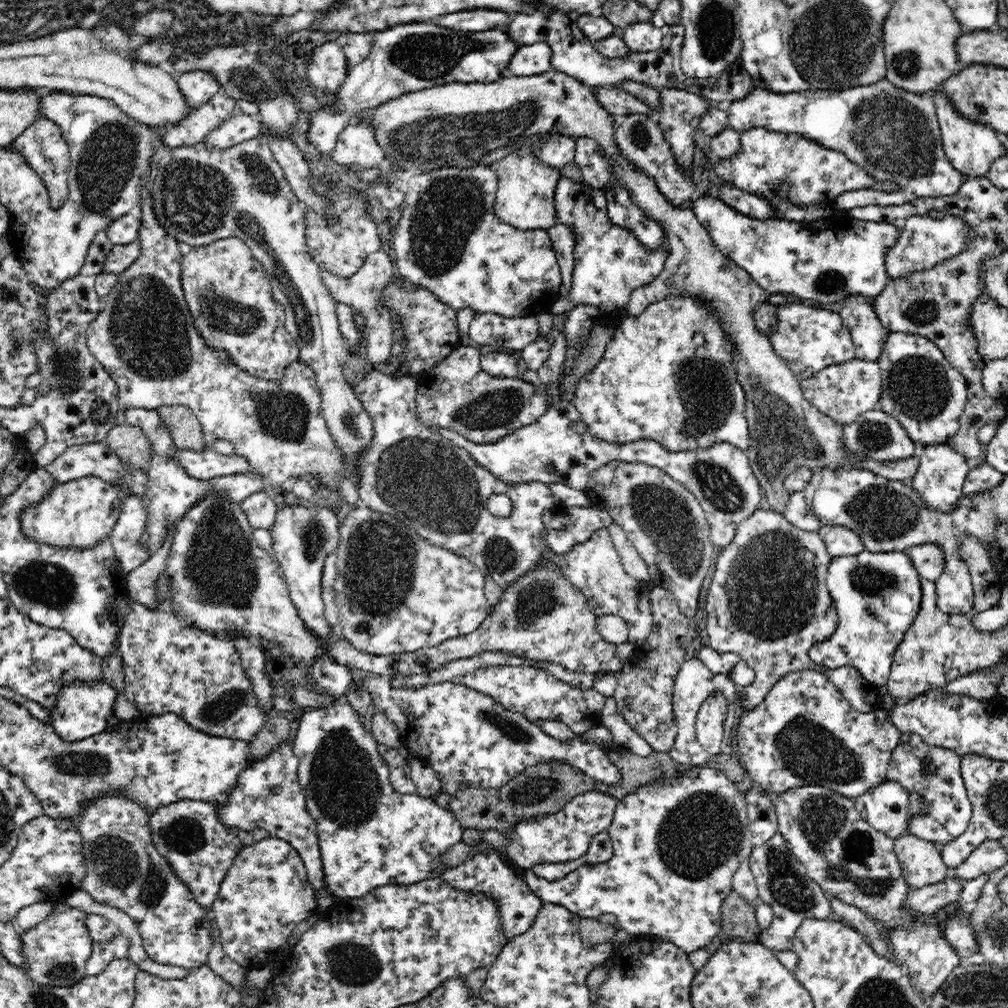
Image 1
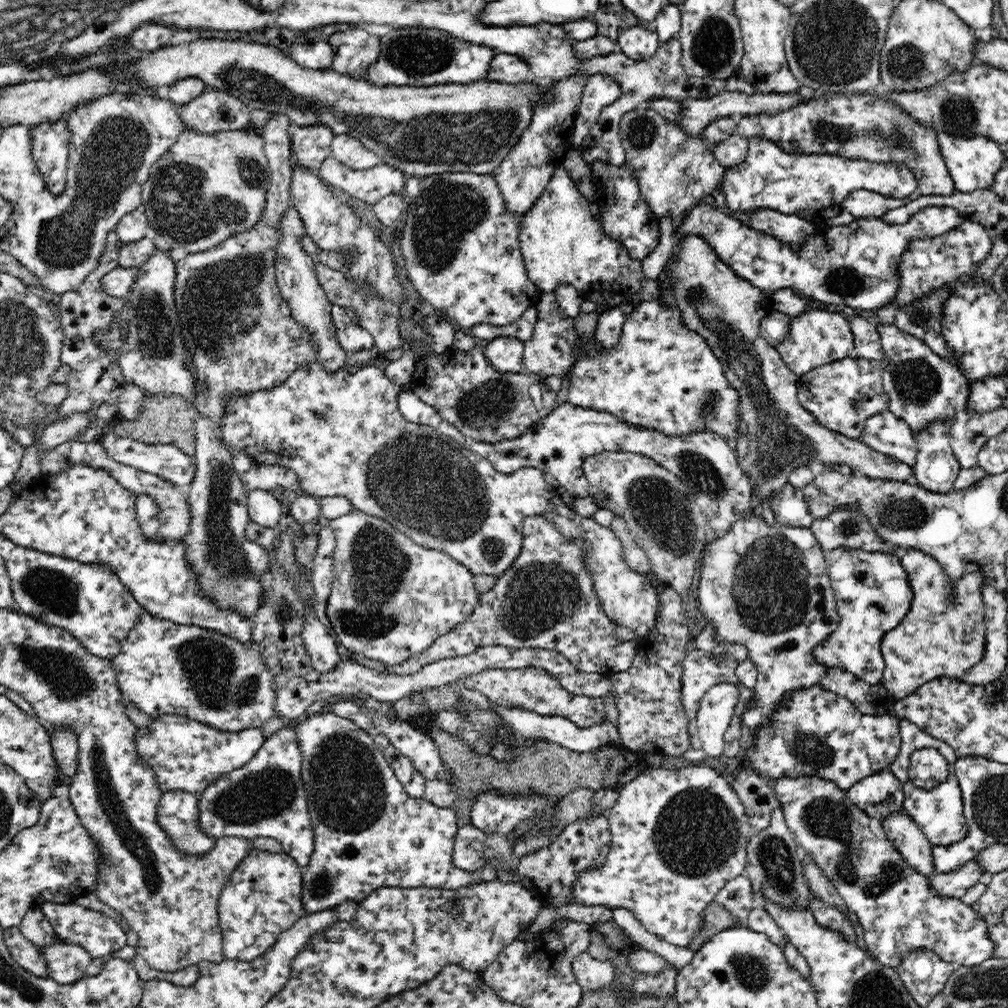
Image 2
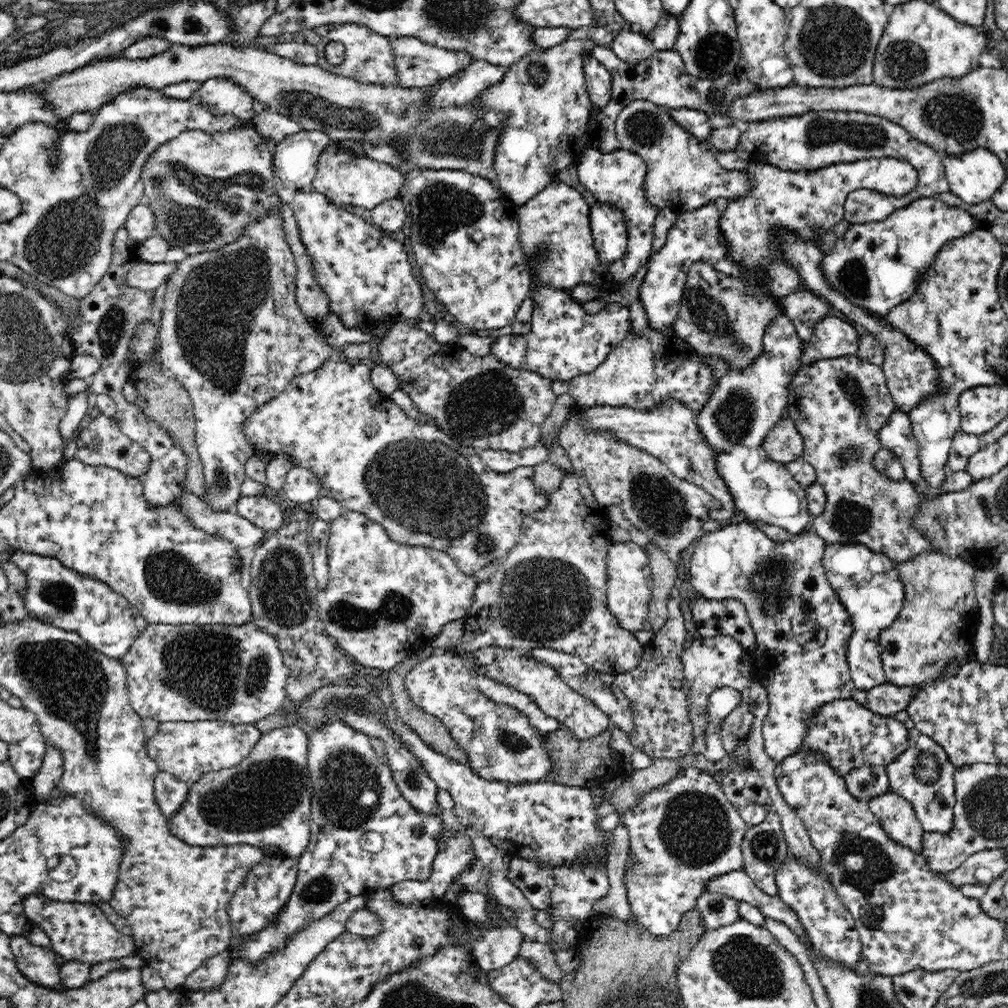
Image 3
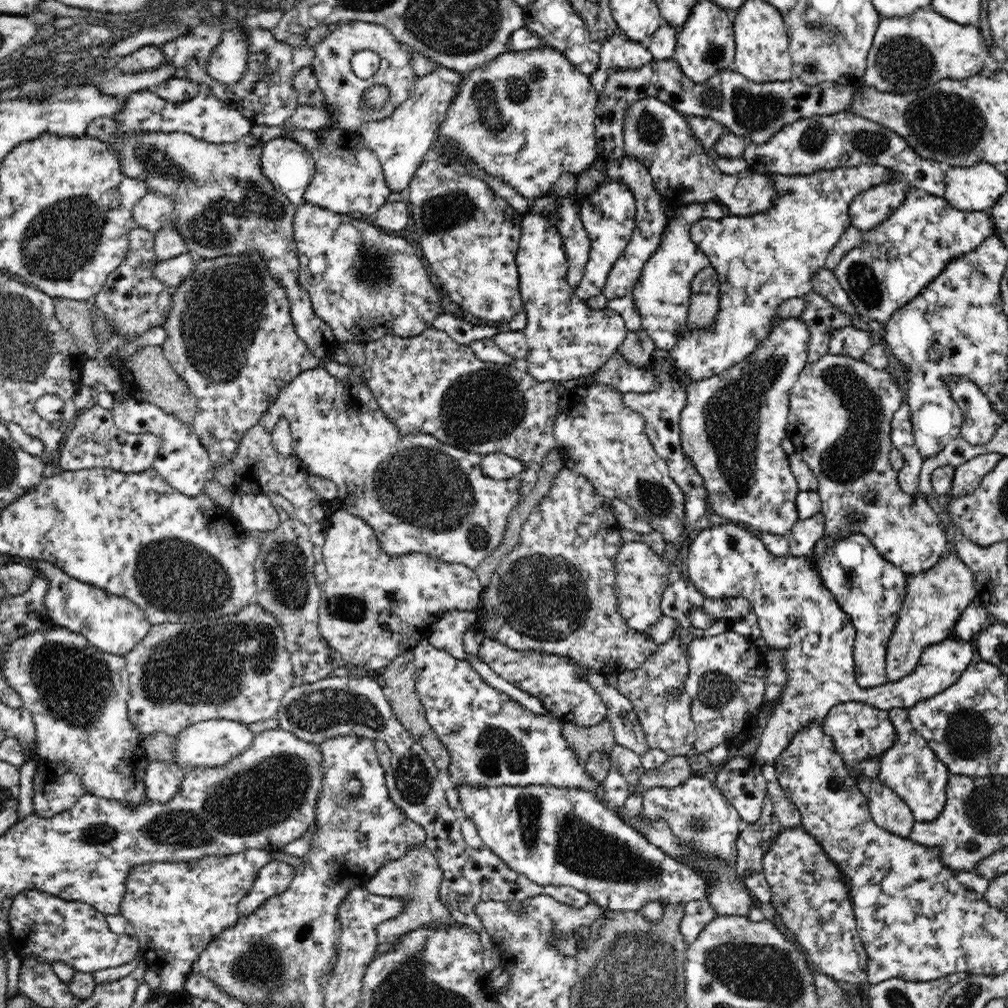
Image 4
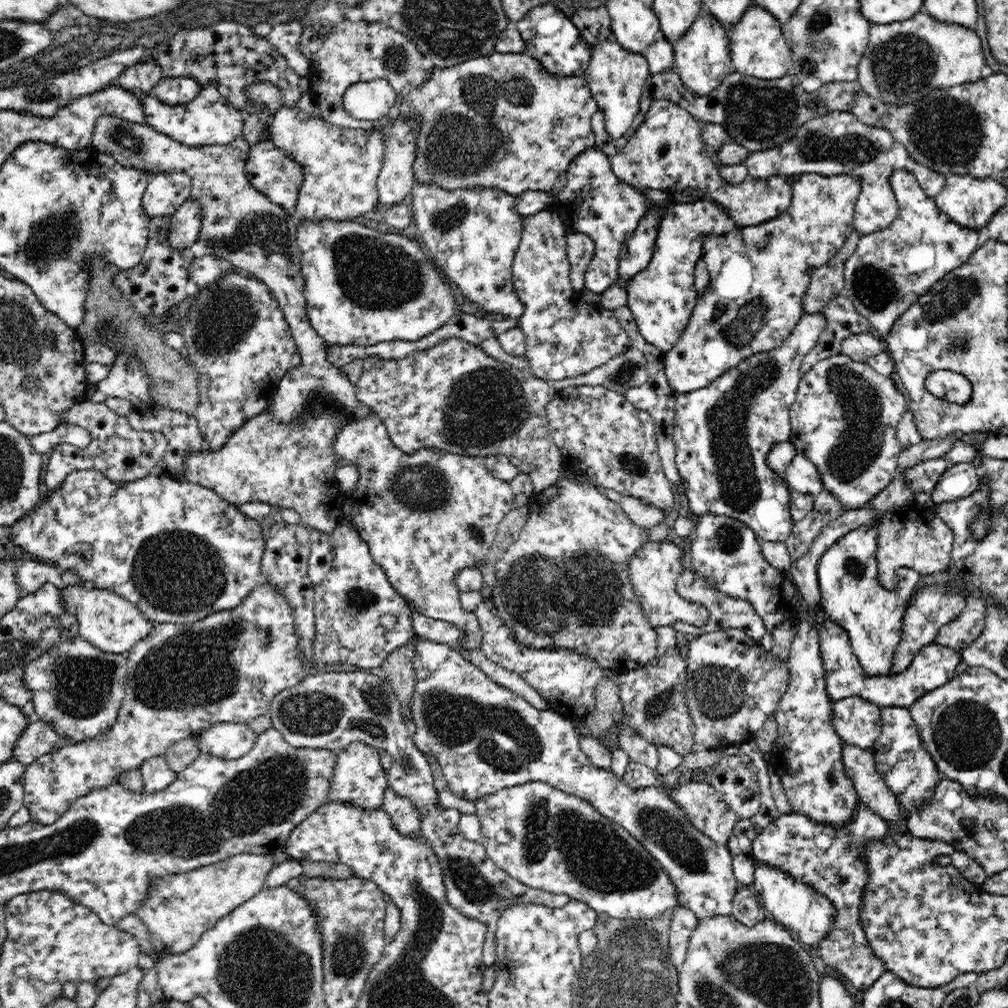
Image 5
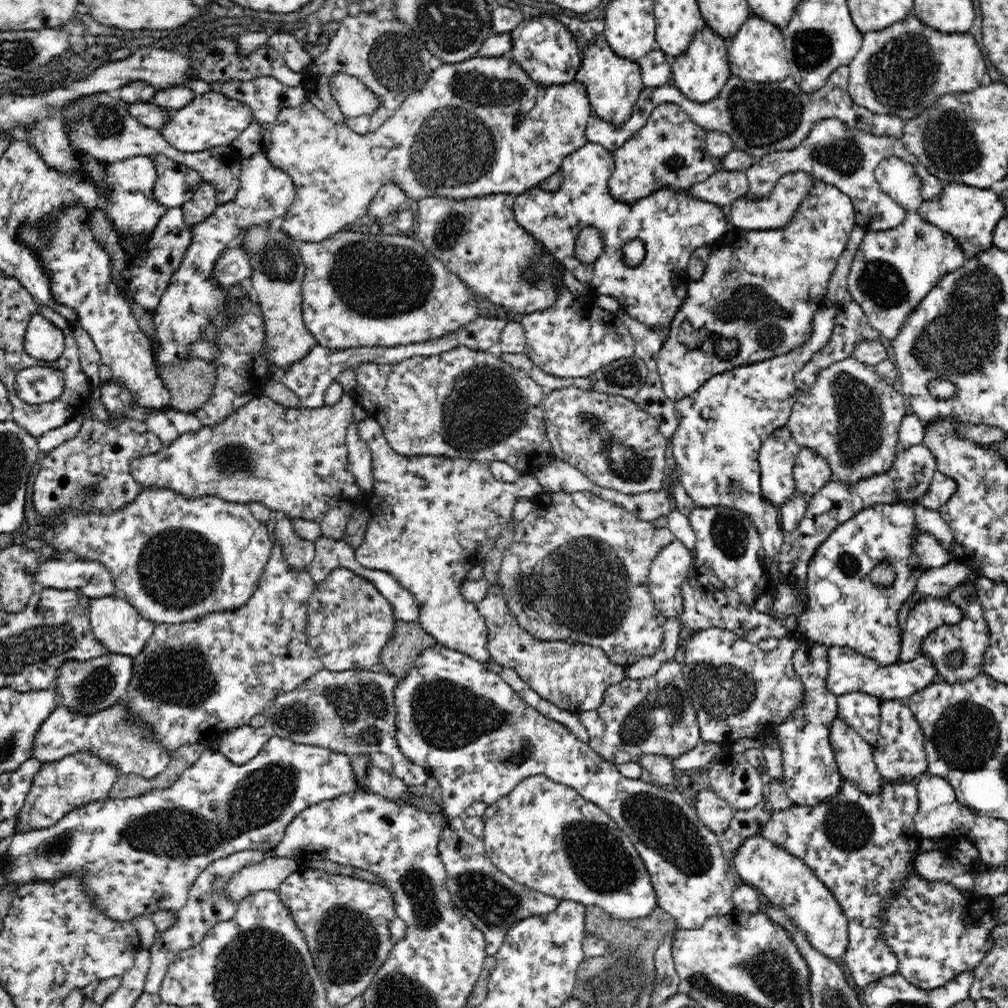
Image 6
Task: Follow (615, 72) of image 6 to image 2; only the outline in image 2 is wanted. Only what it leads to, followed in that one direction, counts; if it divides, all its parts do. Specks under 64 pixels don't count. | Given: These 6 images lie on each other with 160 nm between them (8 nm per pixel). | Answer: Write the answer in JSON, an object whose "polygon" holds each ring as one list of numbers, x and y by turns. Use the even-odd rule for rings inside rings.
{"polygon":[[642,25,624,30,616,42,626,57,638,62,650,58,660,43,656,31,650,32]]}

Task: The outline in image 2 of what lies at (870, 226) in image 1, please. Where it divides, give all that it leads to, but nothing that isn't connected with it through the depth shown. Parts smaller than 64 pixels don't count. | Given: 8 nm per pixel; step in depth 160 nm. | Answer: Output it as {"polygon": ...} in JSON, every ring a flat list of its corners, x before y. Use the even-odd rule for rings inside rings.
{"polygon":[[700,202,681,216,681,222,676,226,673,238,677,243,674,244,673,255,656,278,658,298,655,300,664,310,676,310,671,268,680,256,680,246,686,237,700,237,736,275,764,291,771,293,788,287,827,306,840,304,853,309,878,310,895,300,900,286,897,266,910,244,938,238,960,226,964,220,963,215,951,206,922,208,900,224,881,218,857,218,850,225,829,228,825,234,814,232,802,250,793,252,790,246,779,242,776,237,757,231,733,216,718,212,716,207]]}

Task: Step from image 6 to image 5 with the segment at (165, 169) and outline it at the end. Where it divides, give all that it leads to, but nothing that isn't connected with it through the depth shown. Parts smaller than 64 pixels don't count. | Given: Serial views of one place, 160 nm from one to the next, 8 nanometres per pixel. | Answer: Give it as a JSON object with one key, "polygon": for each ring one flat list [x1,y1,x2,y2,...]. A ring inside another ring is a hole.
{"polygon":[[180,171,153,174,143,194,143,207,150,217,172,216,191,196,192,178]]}

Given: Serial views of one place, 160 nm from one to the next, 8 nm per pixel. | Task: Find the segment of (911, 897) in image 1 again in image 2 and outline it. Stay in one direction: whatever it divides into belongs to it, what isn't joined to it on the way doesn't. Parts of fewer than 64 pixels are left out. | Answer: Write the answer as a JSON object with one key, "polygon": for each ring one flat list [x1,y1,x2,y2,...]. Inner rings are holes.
{"polygon":[[976,858,969,860,967,864,956,868,948,873,938,874,934,872,931,876,931,887,943,896,961,898,962,895,977,882,982,882,982,876,986,872]]}

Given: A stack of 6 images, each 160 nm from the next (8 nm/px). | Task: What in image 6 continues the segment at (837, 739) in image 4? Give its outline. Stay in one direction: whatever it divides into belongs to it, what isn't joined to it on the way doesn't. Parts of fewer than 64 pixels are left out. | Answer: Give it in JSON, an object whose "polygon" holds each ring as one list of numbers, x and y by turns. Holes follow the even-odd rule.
{"polygon":[[862,692,843,694,837,697,837,714,860,737,872,744,879,736,881,701,880,698]]}

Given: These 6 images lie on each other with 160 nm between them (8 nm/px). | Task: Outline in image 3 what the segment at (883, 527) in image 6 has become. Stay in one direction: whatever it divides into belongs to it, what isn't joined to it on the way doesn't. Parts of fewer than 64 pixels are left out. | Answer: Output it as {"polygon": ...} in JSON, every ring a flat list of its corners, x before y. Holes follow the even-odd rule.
{"polygon":[[826,544,823,552,822,564,832,589,836,591,839,602,844,606,850,614,852,627,854,632,848,641,848,665,851,670,851,679,853,680,856,690,867,691,875,686,886,683,885,672,881,660,881,649,878,637,888,630,888,628,896,621,898,614,901,612,905,591,900,576,898,564,885,554,870,550,865,544]]}

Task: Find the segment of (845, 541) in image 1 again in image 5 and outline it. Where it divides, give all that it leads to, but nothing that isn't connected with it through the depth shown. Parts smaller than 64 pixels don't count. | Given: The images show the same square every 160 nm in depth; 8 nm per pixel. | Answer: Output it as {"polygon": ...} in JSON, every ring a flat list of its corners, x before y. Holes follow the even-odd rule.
{"polygon":[[839,354,833,357,825,358,823,361,817,362,812,368,801,376,799,380,799,388,797,391,797,397,795,403,792,404,789,415,792,437,789,441,795,446,797,454,807,456,810,462,814,463,814,466,818,469,823,480,823,488,829,490,832,494,837,496,840,504,843,508,862,508,866,506,880,490,886,488,892,480,894,480,894,472,898,468,898,455,903,451,904,447,899,443,896,436,898,422,904,416,904,413,908,411,908,405,906,398,898,392,894,382,890,377,882,376,878,374,868,363,856,362,849,356],[908,504,880,514,872,523,879,526,876,578,883,588,894,591,898,588,898,570,906,566,926,576,932,572,950,569,951,550,954,544,952,529,936,515,931,506]]}

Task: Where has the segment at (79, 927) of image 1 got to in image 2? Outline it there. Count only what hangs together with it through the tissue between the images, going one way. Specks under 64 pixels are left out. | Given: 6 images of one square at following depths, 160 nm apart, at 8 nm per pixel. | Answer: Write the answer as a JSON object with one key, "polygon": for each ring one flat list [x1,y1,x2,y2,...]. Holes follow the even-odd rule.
{"polygon":[[58,938,52,946,40,949,47,962,48,977,62,985,84,979,93,959,84,948,68,945]]}

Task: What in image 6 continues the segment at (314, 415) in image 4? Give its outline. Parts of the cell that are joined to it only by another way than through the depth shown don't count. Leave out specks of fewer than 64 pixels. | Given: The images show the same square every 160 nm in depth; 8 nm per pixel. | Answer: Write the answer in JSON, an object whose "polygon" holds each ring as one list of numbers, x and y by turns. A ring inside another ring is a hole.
{"polygon":[[368,417,358,423,358,432,360,438,367,444,368,449,371,451,372,460,372,472,373,472,373,490,372,495,379,496,381,498,381,509,374,514,370,514,368,528,364,537,364,542,355,547,355,557,357,561,364,566,364,568,370,568,370,570,383,570,389,572,414,596,416,603,418,604,419,618,417,623,421,630,426,631,429,635,432,635,436,639,437,644,444,646,445,648,456,650,456,652,464,654,466,657,475,659,480,663,488,663,491,661,488,651,488,628,485,626,483,617,478,613,474,603,467,602,461,594,462,582,467,578,468,572,472,568,478,566,479,562,486,558,489,554,489,550,495,545,496,539,499,537,500,531,503,526,510,520,510,514,516,502,521,498,531,498,536,496,542,491,540,483,534,479,531,475,524,475,520,477,516,482,508,483,500,481,494,477,491,473,489,463,481,463,477,460,461,459,461,458,446,458,446,457,433,457,428,455,420,456,404,456,398,454,386,441,382,426,380,423,372,418]]}

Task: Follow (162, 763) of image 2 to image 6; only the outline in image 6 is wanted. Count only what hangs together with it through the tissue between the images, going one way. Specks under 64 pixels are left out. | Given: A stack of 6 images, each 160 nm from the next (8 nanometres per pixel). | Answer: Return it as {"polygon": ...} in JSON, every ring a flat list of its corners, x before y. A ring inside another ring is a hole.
{"polygon":[[249,725,231,729,221,734,218,752,227,756,233,763,243,765,251,761,272,738,274,730,268,726,251,728]]}

